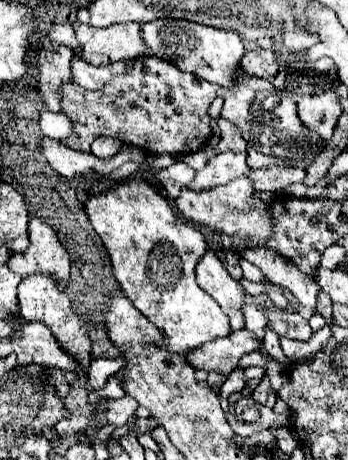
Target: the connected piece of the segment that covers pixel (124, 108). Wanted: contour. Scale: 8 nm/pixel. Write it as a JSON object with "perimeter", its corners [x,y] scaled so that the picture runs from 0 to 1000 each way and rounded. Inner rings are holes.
{"perimeter":[[[422,115],[371,133],[359,172],[342,163],[279,198],[233,193],[221,180],[198,176],[170,189],[170,207],[175,241],[210,267],[210,293],[181,311],[210,328],[256,324],[279,298],[325,298],[428,337],[532,337],[589,320],[612,293],[595,241],[624,211],[618,185],[578,176],[566,163],[526,159],[503,150],[503,141]]]}

